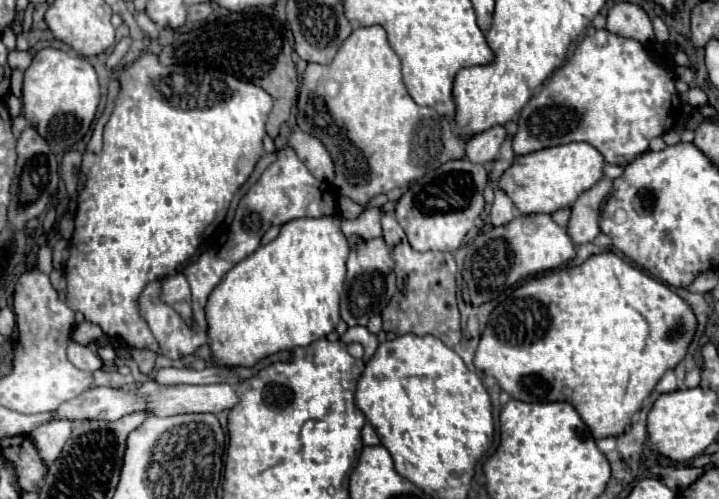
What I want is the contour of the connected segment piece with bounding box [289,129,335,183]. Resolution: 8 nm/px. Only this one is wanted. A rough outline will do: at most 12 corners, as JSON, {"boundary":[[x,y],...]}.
{"boundary":[[295,129],[289,145],[315,179],[333,183],[331,157],[319,139]]}

